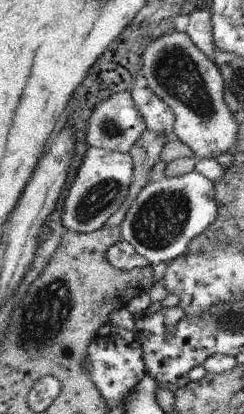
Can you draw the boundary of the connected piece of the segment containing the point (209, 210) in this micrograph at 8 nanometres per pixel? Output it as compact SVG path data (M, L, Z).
M196 171L185 176L163 175L155 182L149 182L133 204L125 207L125 218L120 224L122 238L132 243L151 266L173 260L187 253L194 238L218 218L215 183Z

